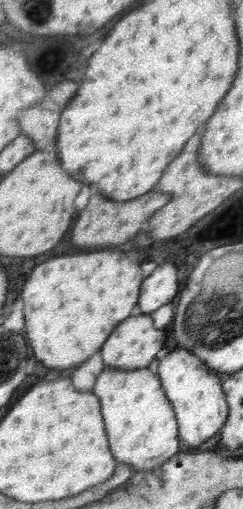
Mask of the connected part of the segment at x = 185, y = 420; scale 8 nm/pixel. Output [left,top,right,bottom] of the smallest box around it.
[158,347,227,450]

